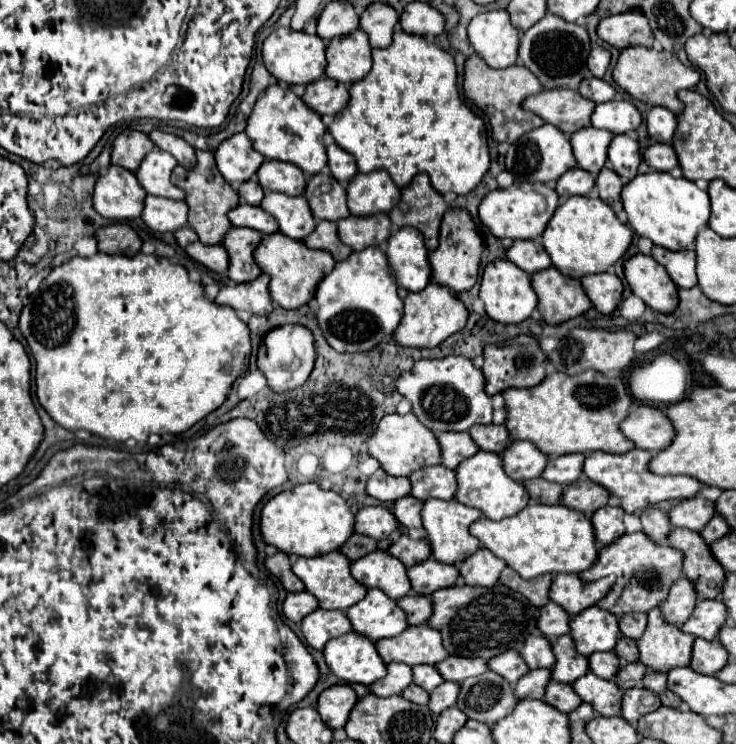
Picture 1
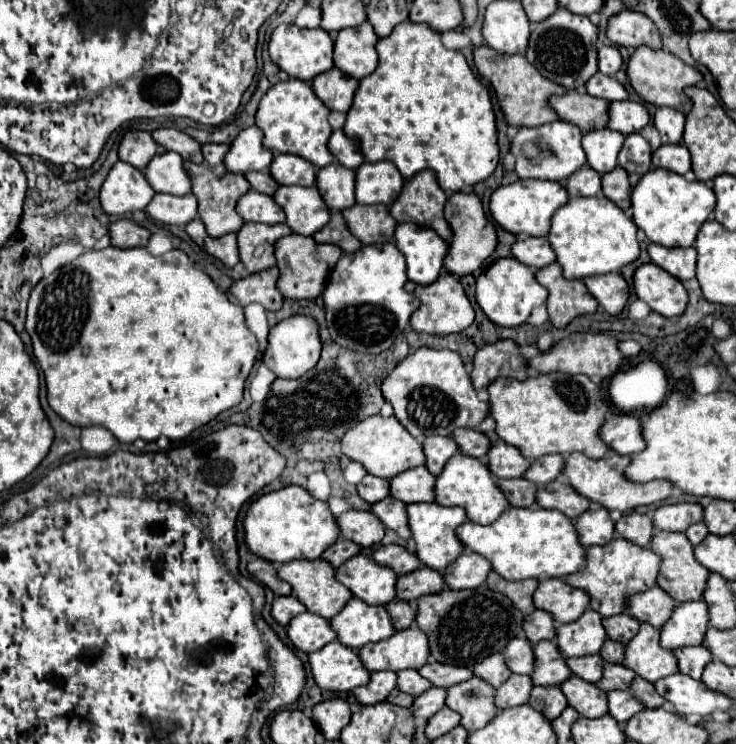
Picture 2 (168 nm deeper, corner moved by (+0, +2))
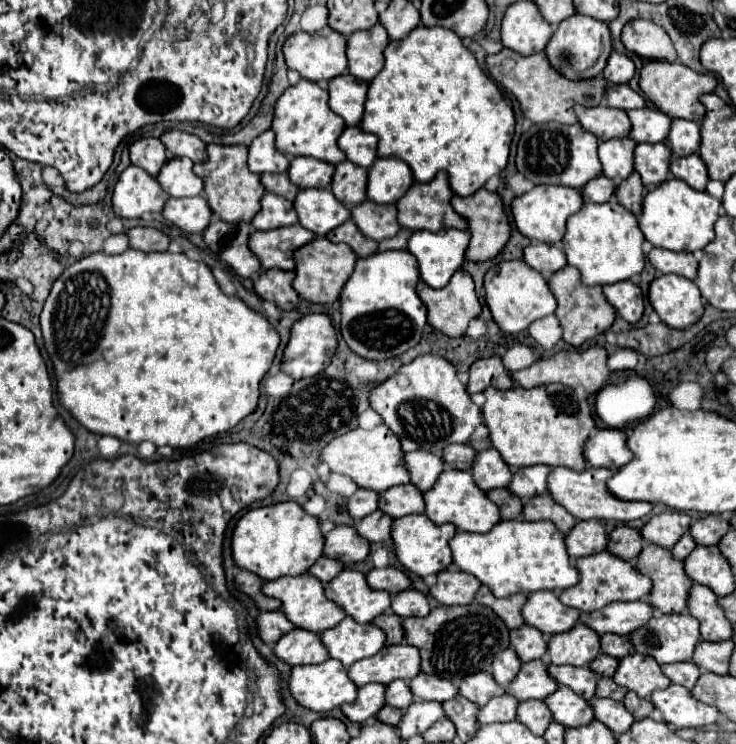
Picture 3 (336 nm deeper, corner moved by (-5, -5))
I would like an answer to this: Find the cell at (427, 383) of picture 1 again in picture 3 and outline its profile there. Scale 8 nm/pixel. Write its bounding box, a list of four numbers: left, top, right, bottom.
[371,354,483,454]

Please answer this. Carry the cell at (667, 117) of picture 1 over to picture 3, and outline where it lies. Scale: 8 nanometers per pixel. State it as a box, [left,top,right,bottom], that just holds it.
[667,118,701,156]

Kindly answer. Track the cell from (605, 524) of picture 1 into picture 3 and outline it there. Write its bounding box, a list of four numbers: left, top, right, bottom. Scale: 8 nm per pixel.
[565,520,607,558]

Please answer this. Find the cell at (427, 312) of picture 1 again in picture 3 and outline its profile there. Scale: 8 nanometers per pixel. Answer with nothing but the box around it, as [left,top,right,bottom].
[417,270,481,336]

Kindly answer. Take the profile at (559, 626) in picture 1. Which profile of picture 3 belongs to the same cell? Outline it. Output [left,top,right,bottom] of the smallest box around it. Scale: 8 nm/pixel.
[511,626,547,662]

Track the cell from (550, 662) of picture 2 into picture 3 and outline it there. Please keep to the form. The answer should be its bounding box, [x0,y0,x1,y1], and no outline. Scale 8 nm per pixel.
[505,660,559,702]

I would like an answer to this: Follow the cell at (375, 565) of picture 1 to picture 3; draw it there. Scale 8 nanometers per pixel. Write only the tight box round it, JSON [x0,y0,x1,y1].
[325,568,391,624]

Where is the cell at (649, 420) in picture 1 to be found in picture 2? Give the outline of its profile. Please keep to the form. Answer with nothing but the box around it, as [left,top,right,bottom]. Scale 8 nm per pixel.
[600,415,644,455]

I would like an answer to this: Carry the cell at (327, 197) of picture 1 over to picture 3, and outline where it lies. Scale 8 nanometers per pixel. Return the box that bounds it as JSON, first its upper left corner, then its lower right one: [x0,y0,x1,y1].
[331,160,367,208]

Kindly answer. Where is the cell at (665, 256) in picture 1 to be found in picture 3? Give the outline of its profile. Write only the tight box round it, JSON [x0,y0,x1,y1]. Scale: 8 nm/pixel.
[649,248,699,280]

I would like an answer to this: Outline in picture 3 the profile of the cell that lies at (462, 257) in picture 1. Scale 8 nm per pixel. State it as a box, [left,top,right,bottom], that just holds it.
[451,188,511,262]

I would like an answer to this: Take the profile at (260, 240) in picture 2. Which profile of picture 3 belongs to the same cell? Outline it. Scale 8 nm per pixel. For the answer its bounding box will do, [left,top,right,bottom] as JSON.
[249,224,313,270]

